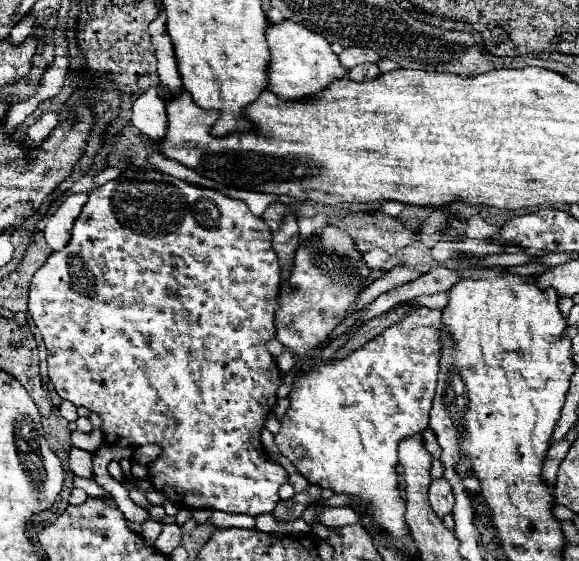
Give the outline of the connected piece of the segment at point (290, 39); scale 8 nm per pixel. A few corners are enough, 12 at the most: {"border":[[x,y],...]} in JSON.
{"border":[[291,21],[269,25],[269,91],[289,103],[343,79],[329,43]]}

